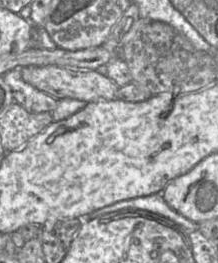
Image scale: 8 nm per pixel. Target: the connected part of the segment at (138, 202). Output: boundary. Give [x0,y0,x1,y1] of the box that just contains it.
[83,193,199,232]

